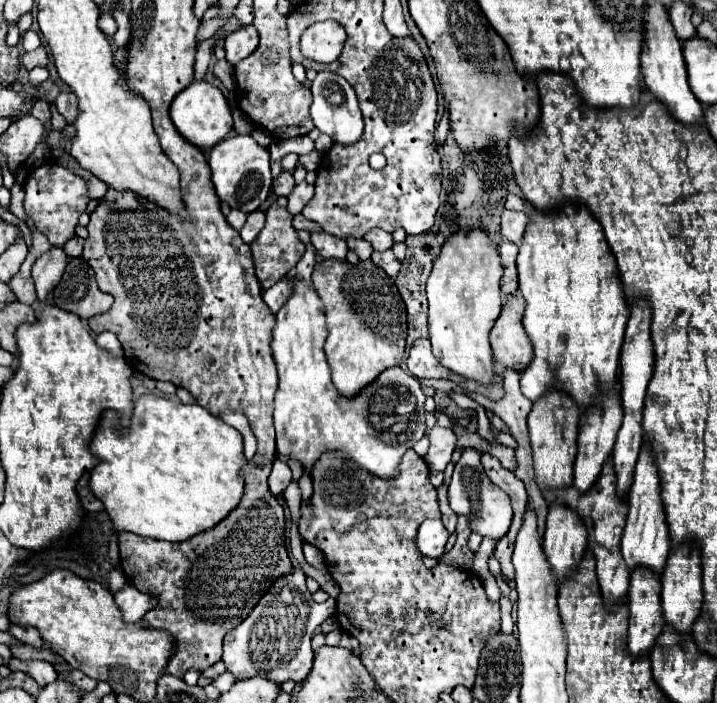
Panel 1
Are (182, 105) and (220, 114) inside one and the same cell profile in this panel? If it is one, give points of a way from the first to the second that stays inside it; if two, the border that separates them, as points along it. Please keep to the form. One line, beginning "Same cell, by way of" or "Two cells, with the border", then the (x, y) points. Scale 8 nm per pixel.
Same cell, by way of (187, 111), (214, 117)

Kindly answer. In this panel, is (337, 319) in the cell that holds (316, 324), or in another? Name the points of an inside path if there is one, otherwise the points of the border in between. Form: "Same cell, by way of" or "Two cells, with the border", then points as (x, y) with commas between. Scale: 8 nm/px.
Two cells, with the border (311, 284), (316, 288), (316, 291), (320, 294), (320, 299), (324, 302), (328, 330), (324, 351), (332, 377)

